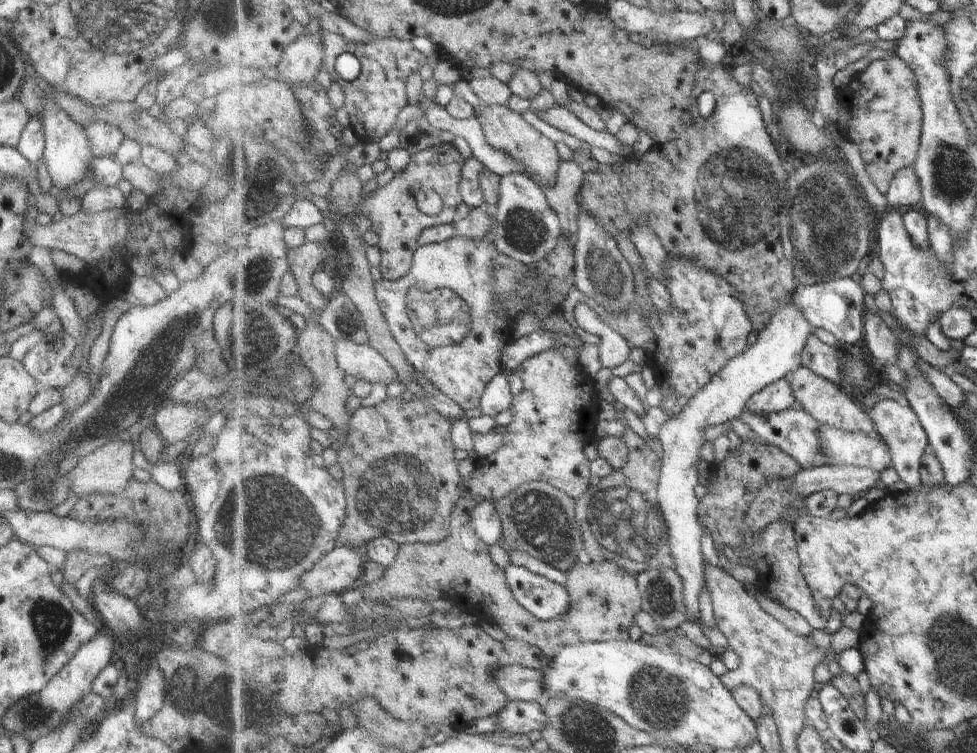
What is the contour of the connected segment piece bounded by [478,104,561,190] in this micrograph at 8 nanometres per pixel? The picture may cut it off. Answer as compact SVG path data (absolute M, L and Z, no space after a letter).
M482 104L478 116L484 133L489 142L499 150L513 155L519 162L526 166L526 172L543 190L552 187L556 183L557 173L560 169L559 154L555 143L546 138L533 128L521 114L514 112L507 105L485 105Z

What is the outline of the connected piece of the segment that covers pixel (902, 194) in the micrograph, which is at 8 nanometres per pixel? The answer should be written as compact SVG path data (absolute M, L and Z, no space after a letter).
M914 167L904 168L896 174L885 195L888 206L901 210L917 206L923 200L922 190L921 181Z

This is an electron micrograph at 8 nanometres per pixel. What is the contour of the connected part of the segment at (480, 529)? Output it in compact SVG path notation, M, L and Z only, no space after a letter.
M481 501L472 512L473 528L488 546L497 545L503 534L502 520L493 501Z

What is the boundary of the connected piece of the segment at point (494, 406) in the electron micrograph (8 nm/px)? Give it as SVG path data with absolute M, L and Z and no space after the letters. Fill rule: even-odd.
M503 372L488 384L479 408L483 415L494 417L512 407L515 395L512 393L508 375L509 373Z

